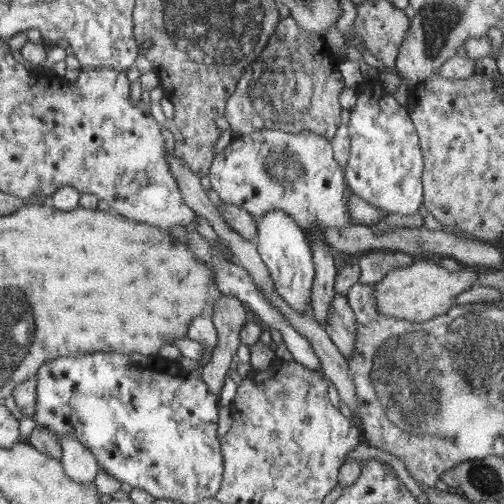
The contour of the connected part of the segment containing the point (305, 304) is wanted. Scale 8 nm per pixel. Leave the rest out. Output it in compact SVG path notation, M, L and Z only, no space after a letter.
M272 209L258 217L257 232L255 246L262 262L270 272L272 284L278 296L298 314L310 315L311 288L314 284L316 269L314 269L311 247L305 241L304 231L299 222L285 210Z

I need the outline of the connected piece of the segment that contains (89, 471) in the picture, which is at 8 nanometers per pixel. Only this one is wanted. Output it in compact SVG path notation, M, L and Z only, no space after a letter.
M64 435L59 442L65 473L81 483L94 482L99 469L97 456L78 437Z

